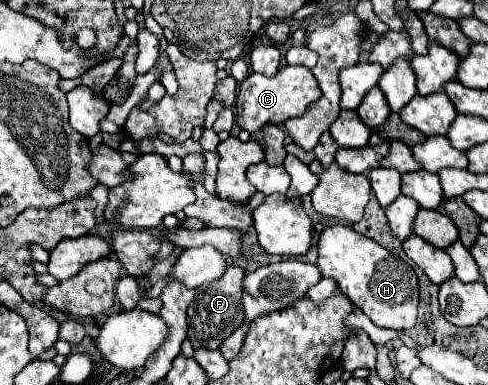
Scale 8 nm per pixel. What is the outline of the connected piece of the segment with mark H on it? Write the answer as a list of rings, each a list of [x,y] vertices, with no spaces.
[[[345,225],[327,227],[319,237],[317,267],[323,277],[337,281],[339,289],[359,307],[377,327],[405,331],[417,321],[417,275],[409,263],[375,243],[373,239]]]

